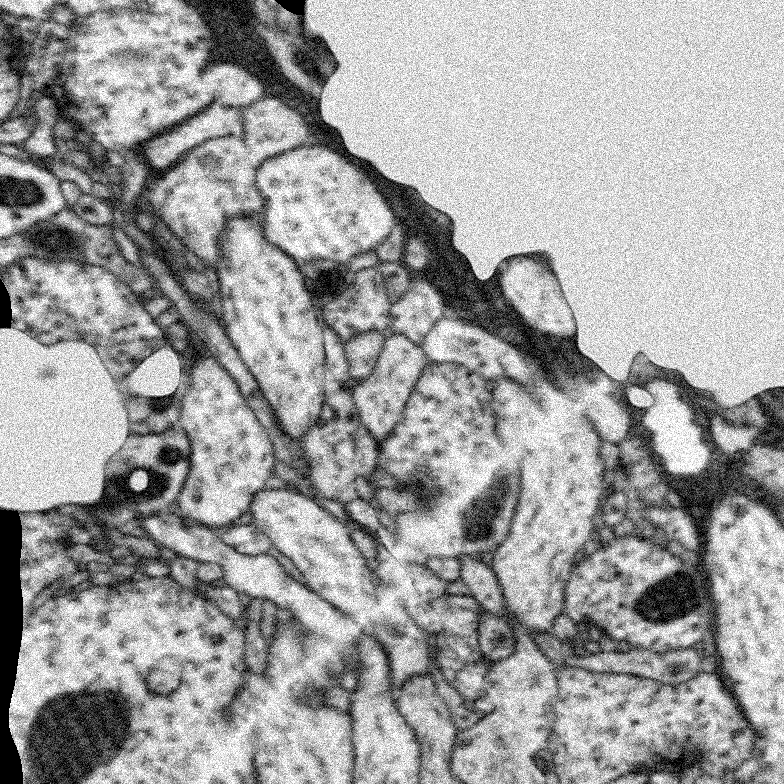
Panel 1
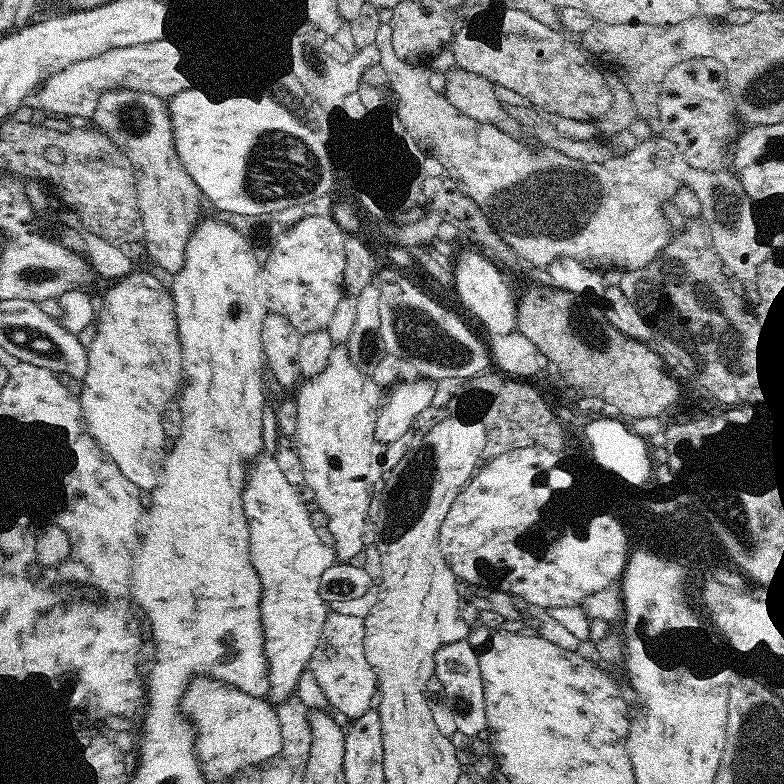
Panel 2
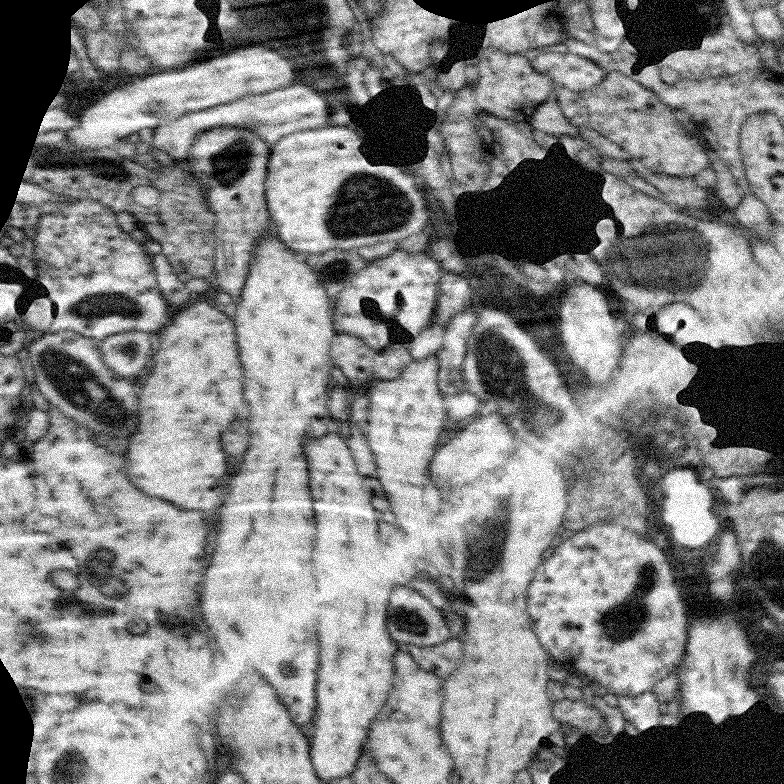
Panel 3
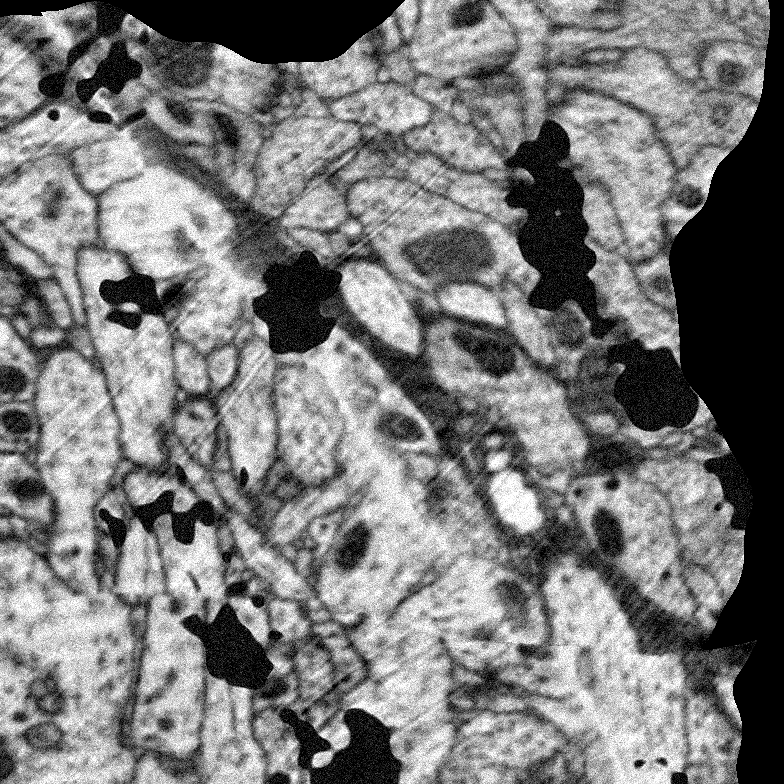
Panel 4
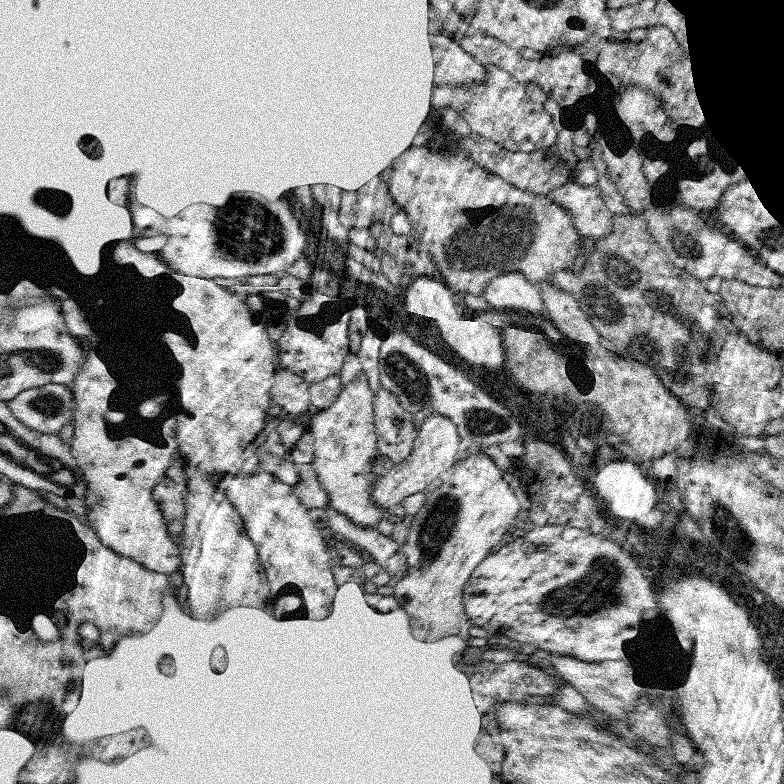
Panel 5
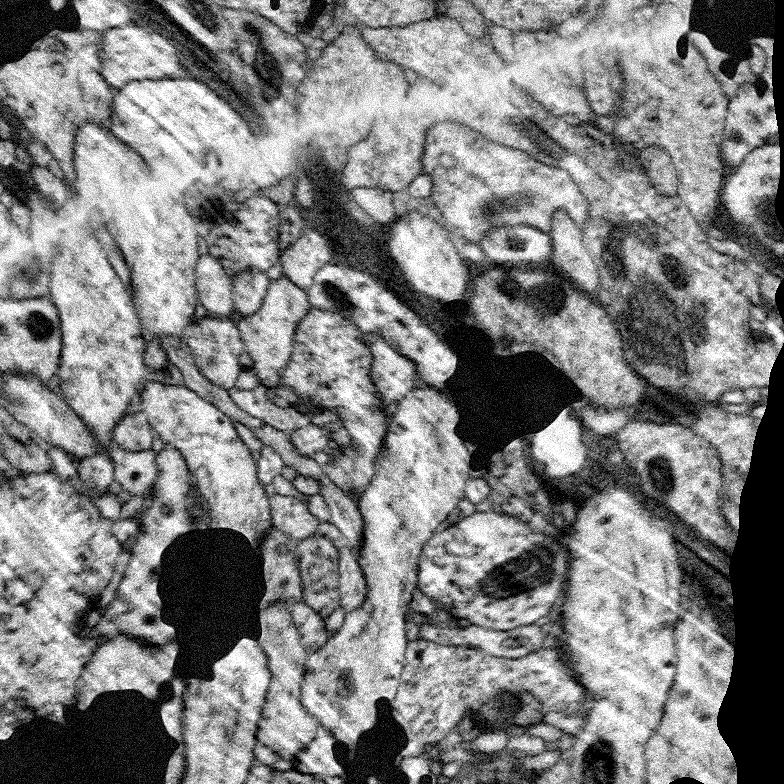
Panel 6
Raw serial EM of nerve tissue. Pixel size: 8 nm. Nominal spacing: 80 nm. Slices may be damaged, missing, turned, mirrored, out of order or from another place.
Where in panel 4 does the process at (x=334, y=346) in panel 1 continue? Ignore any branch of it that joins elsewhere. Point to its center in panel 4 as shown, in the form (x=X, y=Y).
(x=192, y=372)

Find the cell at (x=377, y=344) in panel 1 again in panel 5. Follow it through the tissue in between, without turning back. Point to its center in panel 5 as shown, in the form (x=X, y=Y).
(x=325, y=392)

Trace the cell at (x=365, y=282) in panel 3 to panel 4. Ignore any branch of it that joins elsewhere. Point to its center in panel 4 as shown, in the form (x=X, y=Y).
(x=210, y=319)

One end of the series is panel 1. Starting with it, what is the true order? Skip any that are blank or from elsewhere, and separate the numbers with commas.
1, 6, 4, 5, 3, 2

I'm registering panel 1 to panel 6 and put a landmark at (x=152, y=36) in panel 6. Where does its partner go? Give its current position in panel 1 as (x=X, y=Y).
(x=266, y=104)

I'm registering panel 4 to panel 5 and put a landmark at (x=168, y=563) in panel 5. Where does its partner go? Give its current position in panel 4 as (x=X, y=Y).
(x=85, y=588)

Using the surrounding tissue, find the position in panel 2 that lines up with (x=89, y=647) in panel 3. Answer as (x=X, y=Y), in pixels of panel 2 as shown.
(x=23, y=644)

